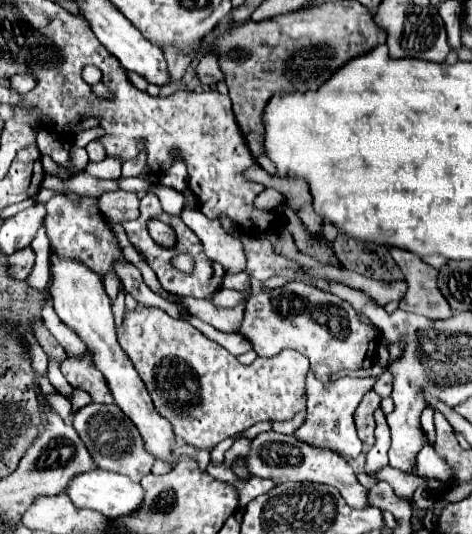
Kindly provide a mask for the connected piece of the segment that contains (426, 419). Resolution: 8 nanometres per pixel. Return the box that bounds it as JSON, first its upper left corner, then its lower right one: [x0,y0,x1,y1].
[420,407,435,443]

